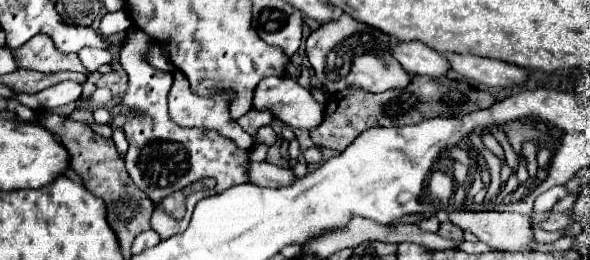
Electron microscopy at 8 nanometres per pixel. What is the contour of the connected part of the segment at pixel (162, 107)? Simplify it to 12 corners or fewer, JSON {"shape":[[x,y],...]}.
{"shape":[[128,31],[126,171],[158,205],[212,177],[248,183],[248,151],[168,119],[172,75]]}

